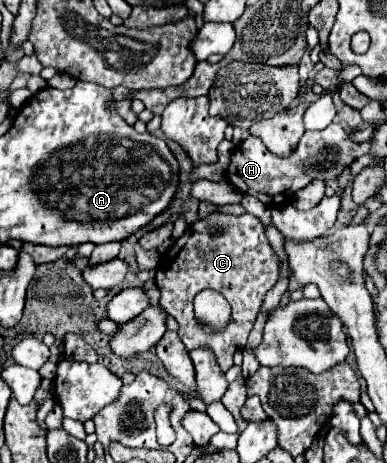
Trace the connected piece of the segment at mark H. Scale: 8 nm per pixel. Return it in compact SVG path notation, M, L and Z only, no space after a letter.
M330 123L322 131L304 131L298 147L288 157L272 155L258 137L250 135L232 153L230 167L228 167L228 181L238 191L250 193L270 207L284 205L290 203L294 193L306 187L310 181L334 179L344 167L348 167L354 159L358 159L366 151L368 151L366 143L352 143L350 135L338 123Z

